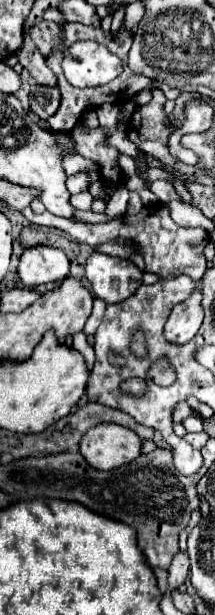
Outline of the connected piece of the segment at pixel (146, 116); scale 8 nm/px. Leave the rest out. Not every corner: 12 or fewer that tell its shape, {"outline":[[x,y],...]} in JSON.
{"outline":[[150,86],[152,102],[138,106],[128,136],[162,164],[180,170],[168,152],[166,96]]}

